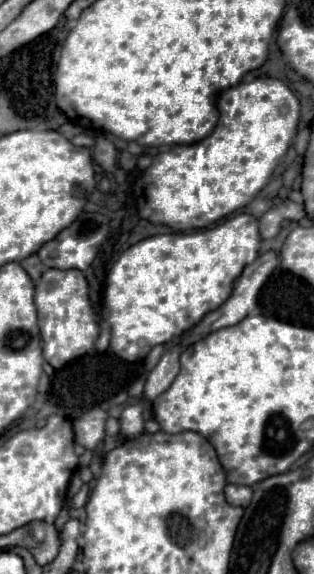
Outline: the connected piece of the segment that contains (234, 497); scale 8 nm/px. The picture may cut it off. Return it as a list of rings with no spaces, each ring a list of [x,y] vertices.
[[[226,484],[226,500],[232,506],[248,506],[252,500],[252,488],[238,486],[238,484]]]

